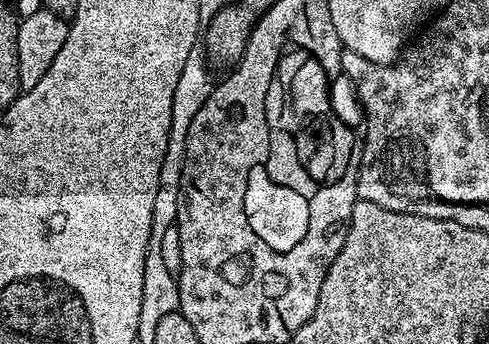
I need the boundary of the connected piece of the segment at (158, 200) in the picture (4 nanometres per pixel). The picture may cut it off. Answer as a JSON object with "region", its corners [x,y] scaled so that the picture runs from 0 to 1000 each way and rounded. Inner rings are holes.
{"region":[[[409,140],[393,145],[389,163],[380,163],[380,189],[372,195],[372,221],[364,221],[364,244],[356,256],[356,314],[348,314],[348,384],[344,387],[344,416],[339,419],[339,453],[331,465],[331,500],[323,500],[323,570],[315,570],[315,640],[307,651],[307,692],[319,692],[319,715],[331,715],[331,686],[339,686],[342,669],[360,654],[360,619],[368,590],[372,465],[380,442],[380,384],[389,384],[389,358],[397,349],[405,314],[413,314],[413,302],[421,302],[421,291],[436,256],[438,227],[425,218],[417,180],[421,183],[419,148]]]}

